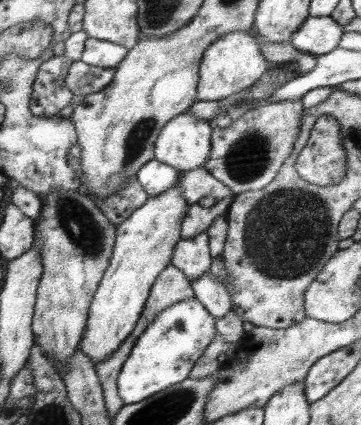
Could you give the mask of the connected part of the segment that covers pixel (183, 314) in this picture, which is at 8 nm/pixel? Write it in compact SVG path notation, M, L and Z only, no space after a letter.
M198 297L179 301L162 311L137 340L118 377L123 403L140 403L185 381L216 336L215 318Z

